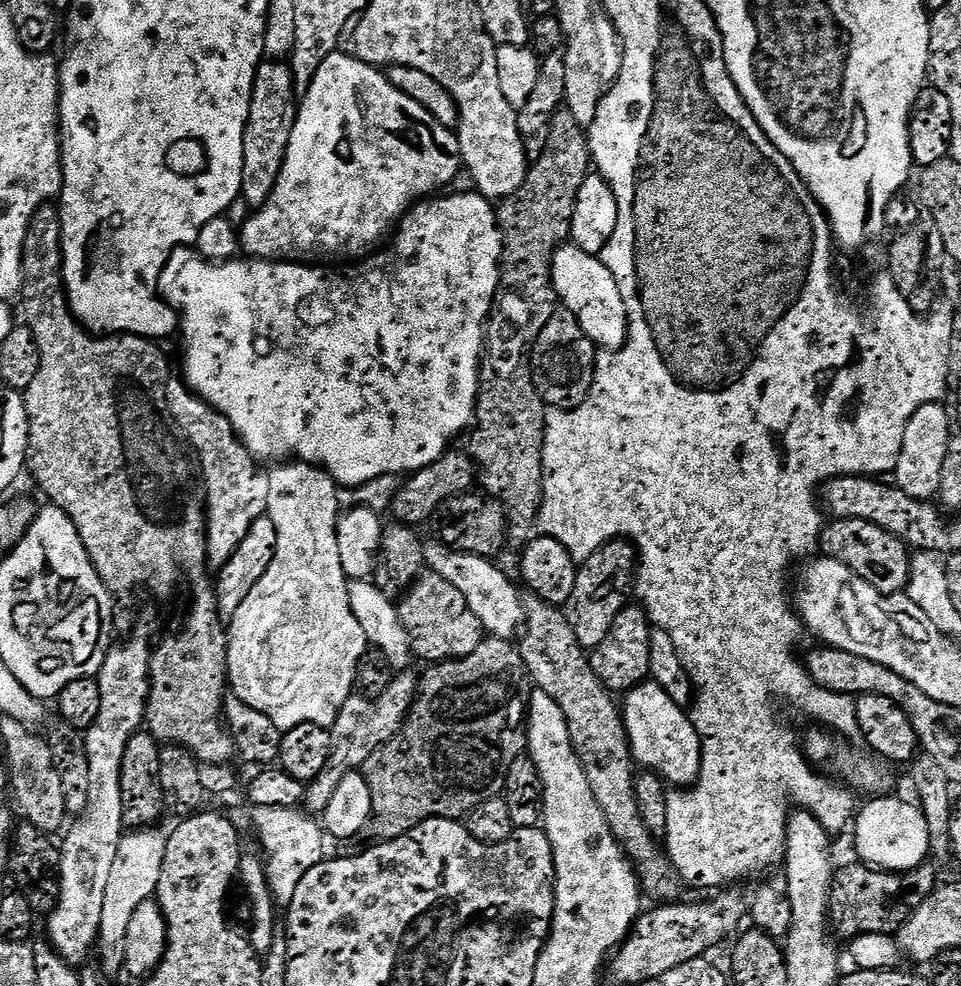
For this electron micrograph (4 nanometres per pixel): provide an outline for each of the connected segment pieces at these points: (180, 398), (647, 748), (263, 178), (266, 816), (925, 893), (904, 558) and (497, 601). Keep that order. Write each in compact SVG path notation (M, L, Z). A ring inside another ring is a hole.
M169 379L166 402L174 422L178 422L186 438L195 446L204 468L204 487L208 494L208 564L219 570L234 550L238 550L242 538L250 534L250 526L266 515L270 502L268 472L260 472L261 465L248 453L228 419L197 396L183 379Z
M645 682L633 688L622 700L624 729L628 732L628 743L632 745L633 761L641 769L659 773L669 785L692 786L700 776L700 739L692 724L692 717L681 705L666 694L657 684Z
M284 62L261 63L254 78L250 118L244 131L240 193L246 198L249 209L259 210L268 201L274 190L274 182L278 182L278 174L282 174L282 162L286 162L286 150L290 146L290 134L294 130L297 111L296 77L291 67Z
M253 804L247 807L247 809L229 810L229 820L239 832L246 832L251 827L258 830L262 844L270 854L264 864L270 891L275 903L279 907L286 908L293 901L294 893L298 890L302 878L325 859L324 840L326 841L326 836L323 827L313 817L297 809L276 806L258 807Z
M863 862L848 864L832 877L832 893L829 896L831 927L835 935L845 936L848 942L857 936L868 934L892 936L899 933L908 919L916 913L918 906L926 902L936 891L935 863L925 862L911 872L886 872L877 870Z
M837 520L825 523L820 533L819 551L827 559L842 562L858 578L870 582L874 590L884 596L903 593L908 587L908 577L912 575L910 549L904 541L894 534L882 530L865 520Z
M432 538L424 546L424 563L462 593L462 598L466 598L466 606L474 610L474 615L489 637L512 640L515 632L517 635L525 627L525 601L520 601L520 592L512 585L511 578L489 557L456 552L441 544L439 539Z

